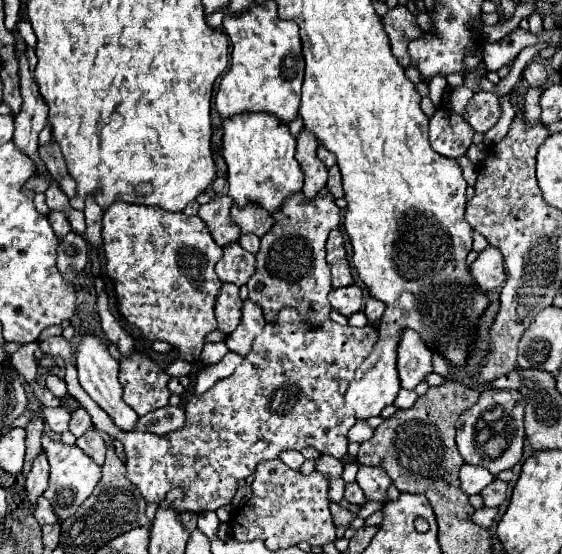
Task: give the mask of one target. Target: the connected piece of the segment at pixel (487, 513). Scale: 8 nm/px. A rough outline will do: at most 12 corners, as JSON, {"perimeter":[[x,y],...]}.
{"perimeter":[[486,508],[474,512],[472,520],[478,526],[490,528],[498,508]]}

